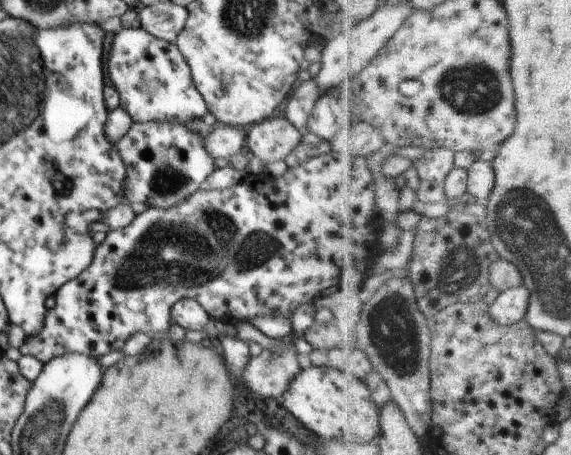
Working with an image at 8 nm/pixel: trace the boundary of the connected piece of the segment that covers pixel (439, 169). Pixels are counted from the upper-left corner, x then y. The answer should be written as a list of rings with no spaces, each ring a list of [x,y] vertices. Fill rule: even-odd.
[[[450,148],[426,150],[423,157],[415,161],[419,172],[419,198],[426,203],[447,202],[446,184],[455,169],[457,152]]]

